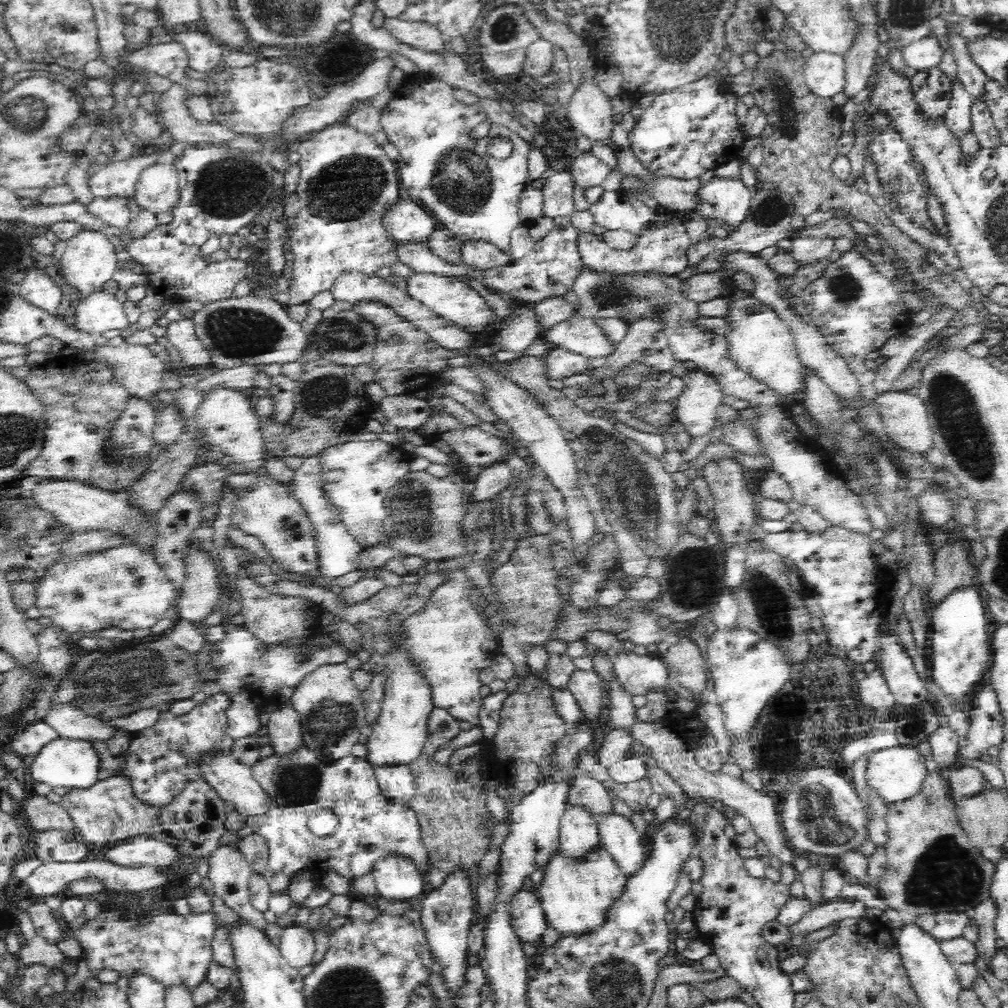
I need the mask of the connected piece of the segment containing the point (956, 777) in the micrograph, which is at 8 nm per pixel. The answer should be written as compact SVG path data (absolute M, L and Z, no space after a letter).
M961 766L959 769L950 770L948 774L950 788L955 801L962 801L980 795L984 786L984 775L977 768Z

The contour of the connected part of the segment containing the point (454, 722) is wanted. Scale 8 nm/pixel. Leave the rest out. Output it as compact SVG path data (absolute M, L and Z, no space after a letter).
M435 707L428 720L428 738L423 752L433 756L462 732L460 720L444 708Z

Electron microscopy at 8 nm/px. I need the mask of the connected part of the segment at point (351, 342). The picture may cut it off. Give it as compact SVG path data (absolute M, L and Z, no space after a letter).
M352 310L338 312L333 320L318 325L308 339L306 350L316 350L322 358L332 350L360 350L366 344L376 348L376 328Z

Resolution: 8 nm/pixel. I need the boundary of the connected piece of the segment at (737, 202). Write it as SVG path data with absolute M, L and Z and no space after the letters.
M713 177L697 191L697 212L739 227L748 216L753 193L740 179Z

